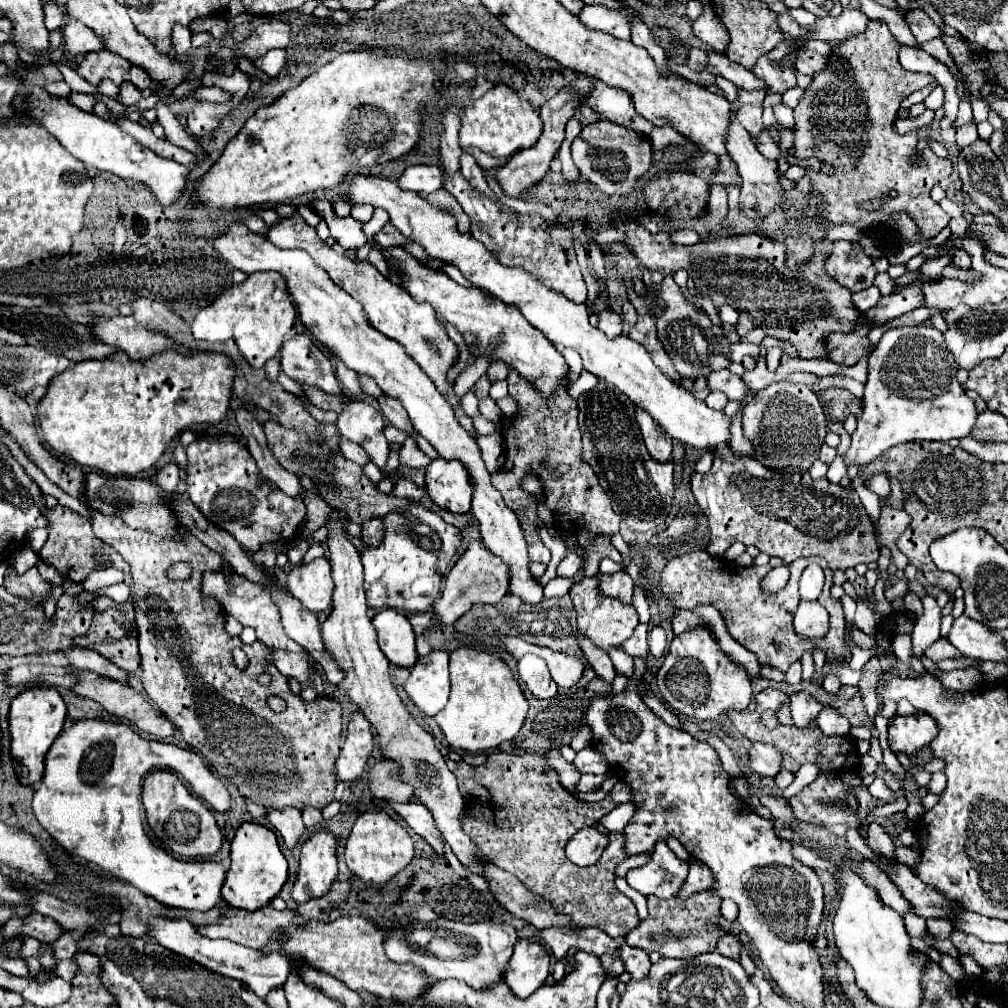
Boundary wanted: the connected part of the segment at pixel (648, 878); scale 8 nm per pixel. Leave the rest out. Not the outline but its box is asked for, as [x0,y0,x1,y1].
[627,841,689,899]

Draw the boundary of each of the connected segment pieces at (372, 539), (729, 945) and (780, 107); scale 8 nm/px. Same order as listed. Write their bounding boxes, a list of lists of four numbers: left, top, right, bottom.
[[361,517,385,547],[717,935,741,961],[773,103,795,129]]

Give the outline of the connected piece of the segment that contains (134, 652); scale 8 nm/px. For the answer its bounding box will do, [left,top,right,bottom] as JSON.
[75,595,141,673]

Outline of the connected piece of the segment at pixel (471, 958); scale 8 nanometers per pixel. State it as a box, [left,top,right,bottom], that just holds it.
[385,913,517,989]

